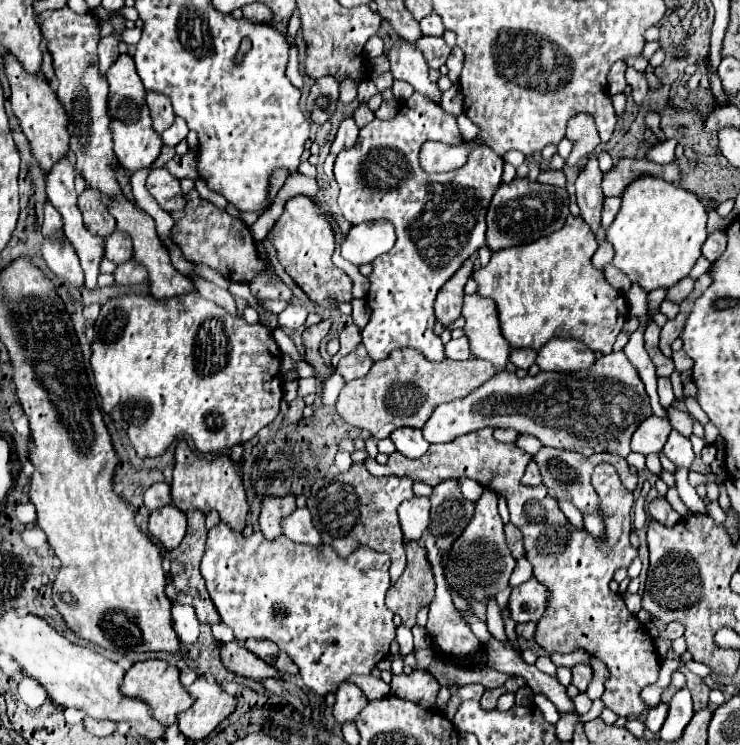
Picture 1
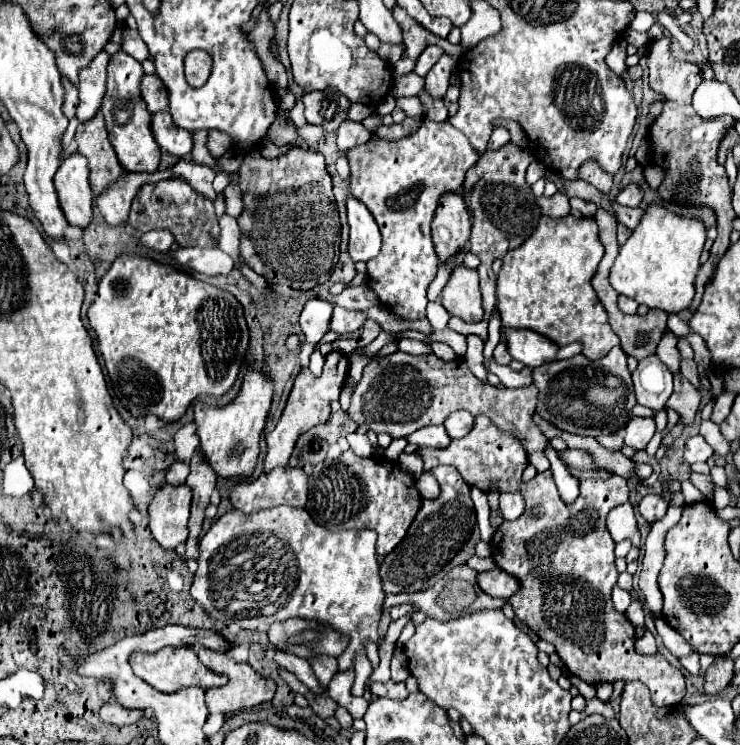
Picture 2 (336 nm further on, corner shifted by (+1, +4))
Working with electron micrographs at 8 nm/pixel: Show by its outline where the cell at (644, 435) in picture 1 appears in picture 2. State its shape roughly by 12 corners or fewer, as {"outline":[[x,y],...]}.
{"outline":[[633,417],[625,445],[645,449],[655,435],[653,419]]}

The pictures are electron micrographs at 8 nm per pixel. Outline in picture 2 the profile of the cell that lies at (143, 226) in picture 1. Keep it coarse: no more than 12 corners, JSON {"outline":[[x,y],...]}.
{"outline":[[63,77],[65,103],[63,113],[67,119],[75,117],[77,87]]}

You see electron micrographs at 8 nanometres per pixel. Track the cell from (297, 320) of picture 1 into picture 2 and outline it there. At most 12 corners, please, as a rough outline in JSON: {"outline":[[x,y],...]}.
{"outline":[[309,299],[299,325],[305,335],[299,364],[310,362],[315,343],[329,331],[333,303]]}

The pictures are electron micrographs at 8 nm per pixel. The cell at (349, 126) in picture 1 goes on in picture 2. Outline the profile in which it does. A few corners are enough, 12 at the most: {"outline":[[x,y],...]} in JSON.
{"outline":[[345,119],[337,129],[337,147],[365,143],[369,133],[361,123]]}

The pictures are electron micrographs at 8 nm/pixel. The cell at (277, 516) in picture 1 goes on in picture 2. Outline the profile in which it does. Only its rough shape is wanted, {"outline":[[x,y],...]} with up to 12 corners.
{"outline":[[331,351],[321,377],[297,375],[267,433],[265,471],[287,467],[297,437],[329,419],[349,373]]}

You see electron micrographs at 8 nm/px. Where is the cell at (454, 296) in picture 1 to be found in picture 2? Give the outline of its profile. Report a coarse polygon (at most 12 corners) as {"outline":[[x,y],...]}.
{"outline":[[459,193],[439,201],[431,231],[443,263],[467,247],[471,215]]}

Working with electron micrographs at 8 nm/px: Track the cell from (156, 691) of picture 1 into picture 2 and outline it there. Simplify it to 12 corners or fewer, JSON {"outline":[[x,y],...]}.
{"outline":[[135,651],[129,665],[161,693],[223,687],[191,651]]}

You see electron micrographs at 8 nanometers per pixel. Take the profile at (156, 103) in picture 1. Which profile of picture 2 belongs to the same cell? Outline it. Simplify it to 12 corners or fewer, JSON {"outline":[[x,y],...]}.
{"outline":[[145,75],[141,97],[151,113],[169,109],[157,75]]}

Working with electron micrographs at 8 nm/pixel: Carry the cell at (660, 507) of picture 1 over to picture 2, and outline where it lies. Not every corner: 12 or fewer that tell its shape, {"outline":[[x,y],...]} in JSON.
{"outline":[[645,495],[639,513],[653,523],[667,511],[661,495]]}

